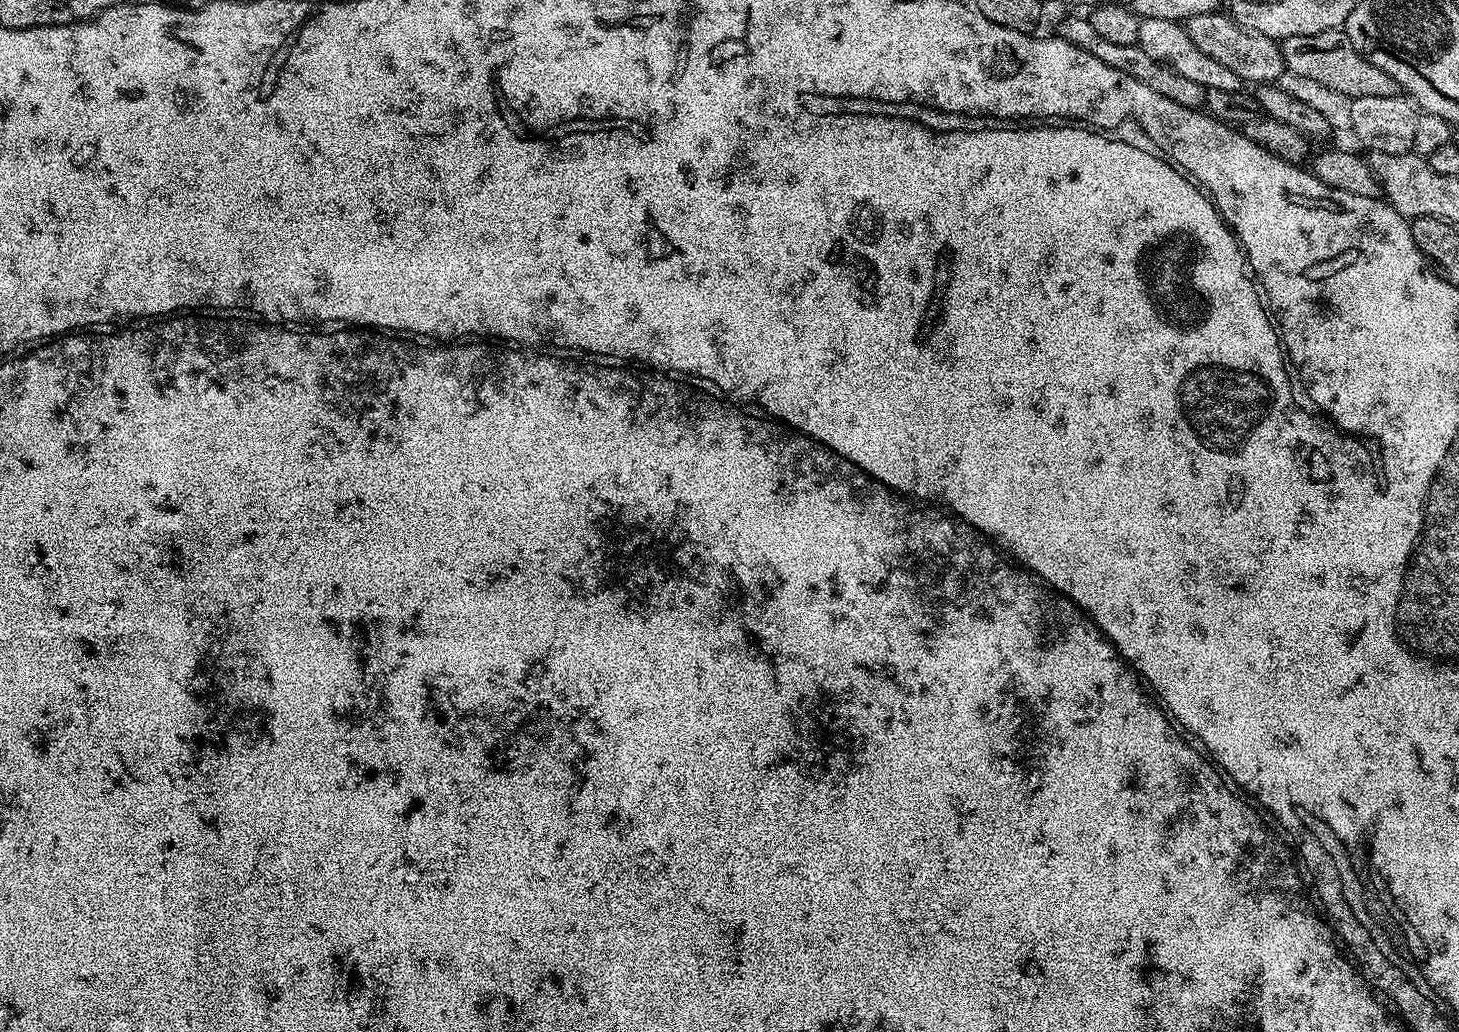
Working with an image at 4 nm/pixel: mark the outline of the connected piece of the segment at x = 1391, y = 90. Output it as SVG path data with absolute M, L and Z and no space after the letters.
M1343 30L1295 36L1283 41L1284 67L1287 71L1302 78L1310 78L1314 82L1322 82L1322 86L1330 86L1330 90L1338 90L1338 94L1346 94L1353 100L1367 96L1400 96L1402 89L1396 85L1394 78L1378 66L1374 66L1364 56L1354 50L1348 33Z

